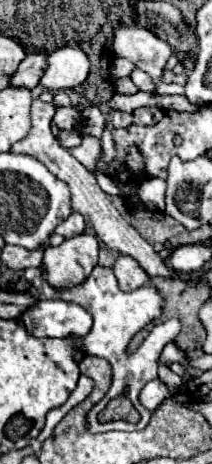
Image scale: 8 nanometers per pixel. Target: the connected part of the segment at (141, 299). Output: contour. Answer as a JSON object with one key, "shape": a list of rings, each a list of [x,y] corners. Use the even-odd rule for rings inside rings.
{"shape":[[[40,267],[38,269],[26,269],[24,271],[24,279],[28,281],[30,289],[28,293],[36,299],[62,299],[62,301],[74,301],[76,305],[82,305],[94,319],[94,325],[90,329],[90,333],[86,337],[82,337],[82,343],[80,343],[80,349],[86,353],[86,355],[96,355],[96,357],[104,357],[110,361],[112,365],[112,371],[114,371],[114,377],[112,377],[112,387],[110,391],[104,395],[104,399],[100,403],[96,403],[88,415],[86,415],[86,427],[90,433],[104,433],[104,431],[138,431],[138,429],[144,429],[150,421],[150,411],[146,407],[140,405],[138,401],[138,395],[142,391],[142,387],[148,383],[148,381],[126,381],[126,377],[122,377],[122,369],[126,369],[126,345],[130,343],[130,339],[142,329],[146,327],[152,319],[156,319],[160,313],[162,313],[162,305],[164,305],[164,299],[162,295],[152,287],[152,285],[144,285],[136,291],[130,291],[130,293],[124,293],[118,289],[118,283],[116,283],[116,277],[112,273],[112,269],[106,269],[106,267],[94,267],[92,275],[78,287],[72,287],[72,289],[62,289],[62,291],[56,291],[52,289],[50,285],[46,285],[42,281],[42,275],[40,275]],[[124,387],[128,387],[130,391],[130,399],[134,403],[134,407],[138,409],[140,413],[140,421],[136,425],[132,423],[124,423],[124,421],[110,421],[110,423],[98,423],[96,415],[106,407],[106,403],[114,397],[118,397]]]}

